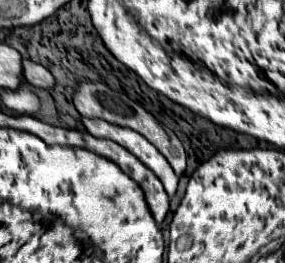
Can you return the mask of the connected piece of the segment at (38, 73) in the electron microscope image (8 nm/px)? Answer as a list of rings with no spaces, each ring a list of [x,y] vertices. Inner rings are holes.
[[[23,59],[23,77],[33,87],[41,87],[41,89],[55,87],[55,77],[51,75],[51,71],[39,63],[29,61],[29,59]]]

